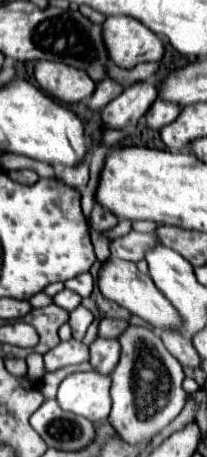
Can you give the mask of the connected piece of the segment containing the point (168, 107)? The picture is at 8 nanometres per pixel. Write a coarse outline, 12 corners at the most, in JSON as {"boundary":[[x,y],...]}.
{"boundary":[[156,99],[146,113],[150,129],[162,129],[182,107]]}

